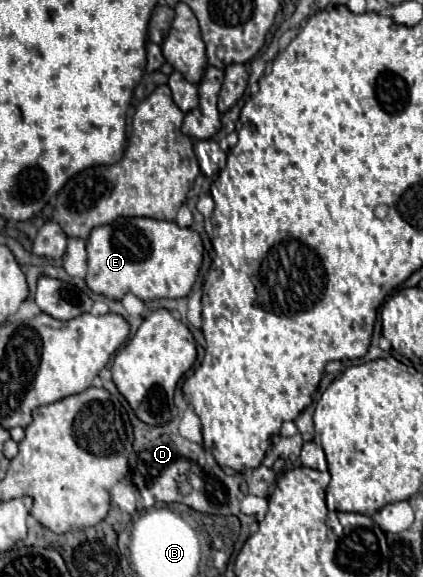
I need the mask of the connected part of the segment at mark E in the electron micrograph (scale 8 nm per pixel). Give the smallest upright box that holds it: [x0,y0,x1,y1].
[87,218,203,300]

